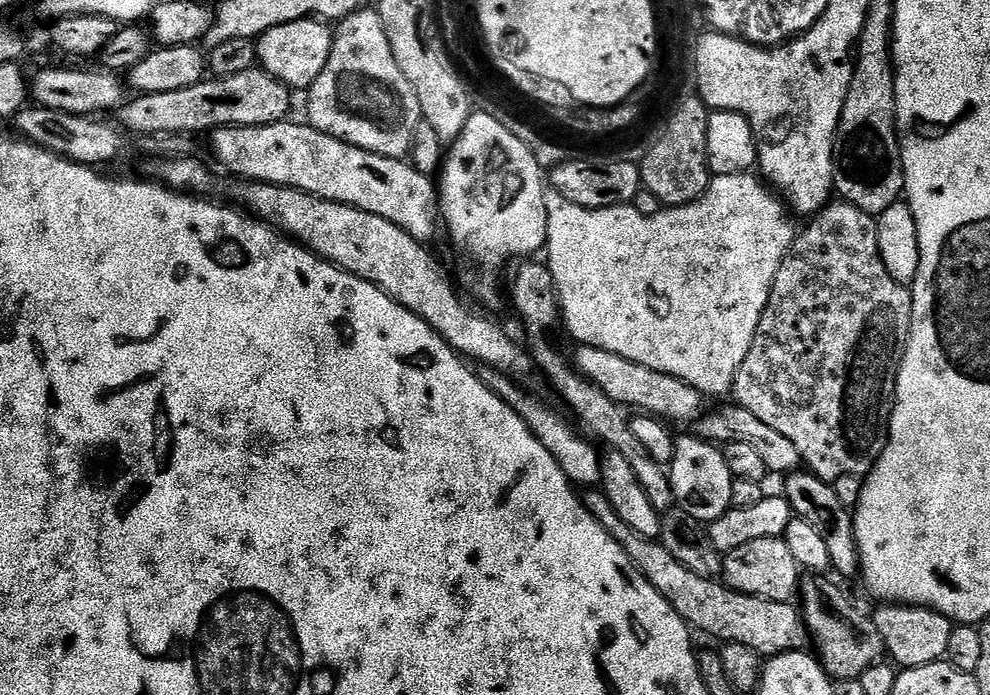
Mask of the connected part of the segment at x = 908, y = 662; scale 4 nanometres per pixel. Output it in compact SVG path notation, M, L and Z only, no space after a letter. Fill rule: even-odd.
M884 604L870 619L876 627L875 633L880 636L883 651L890 657L893 665L901 669L917 668L927 664L939 664L948 655L950 634L953 621L932 608L913 608L911 604Z

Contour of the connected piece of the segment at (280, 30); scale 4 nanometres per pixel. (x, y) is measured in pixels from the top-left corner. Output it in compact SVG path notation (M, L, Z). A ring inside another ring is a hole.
M299 20L286 26L274 26L265 36L255 41L258 64L276 80L280 80L289 90L307 90L322 74L332 49L333 29L318 20Z

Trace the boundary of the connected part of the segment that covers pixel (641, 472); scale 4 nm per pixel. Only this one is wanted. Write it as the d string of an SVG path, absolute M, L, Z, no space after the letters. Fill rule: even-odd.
M538 341L533 348L530 348L530 355L538 372L541 372L552 383L553 390L560 395L561 402L576 415L575 423L589 437L597 436L605 444L603 446L605 449L617 452L628 463L634 478L638 478L638 486L642 486L642 490L646 490L646 498L650 498L650 506L654 506L661 514L673 507L674 497L669 473L661 465L656 464L652 455L646 450L646 446L642 446L642 442L638 442L629 417L624 417L625 409L621 405L615 404L598 386L594 386L594 382L590 382L586 377L580 375L570 363L569 357L567 360L558 349L551 348L546 341Z

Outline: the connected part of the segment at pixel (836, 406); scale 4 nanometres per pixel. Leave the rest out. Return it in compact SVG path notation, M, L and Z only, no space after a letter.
M829 202L815 218L807 221L808 229L793 239L788 255L780 264L778 274L772 283L770 298L766 302L766 310L758 322L758 330L754 334L750 352L746 354L742 366L736 371L735 403L750 410L750 414L766 422L766 426L778 430L778 434L784 435L794 444L794 450L798 450L803 467L818 479L829 482L837 482L836 480L842 479L843 476L863 477L877 459L878 445L885 439L888 421L892 418L896 375L900 372L900 357L904 354L904 345L908 342L908 331L912 325L912 293L905 285L894 282L894 278L886 274L886 266L882 266L876 221L877 217L858 210L858 206L843 202Z

